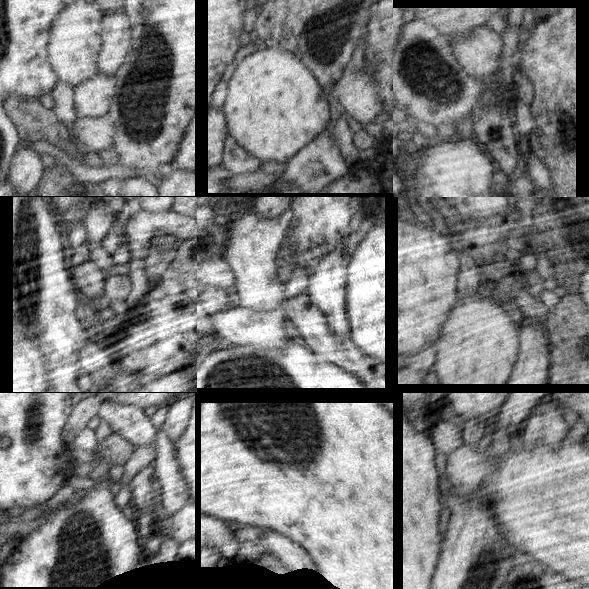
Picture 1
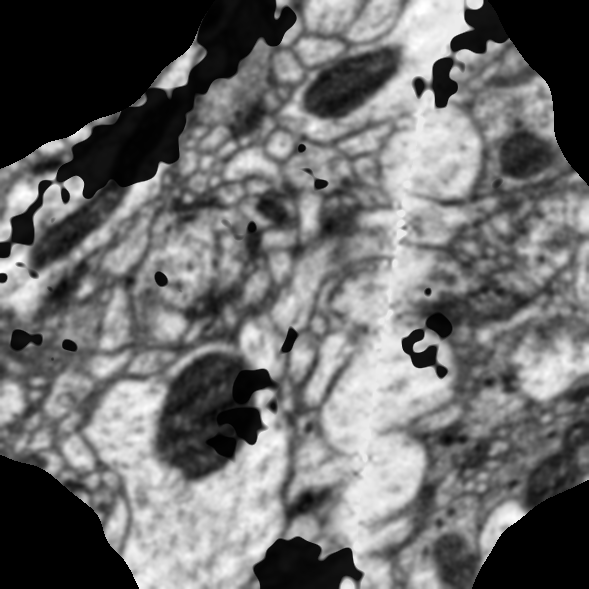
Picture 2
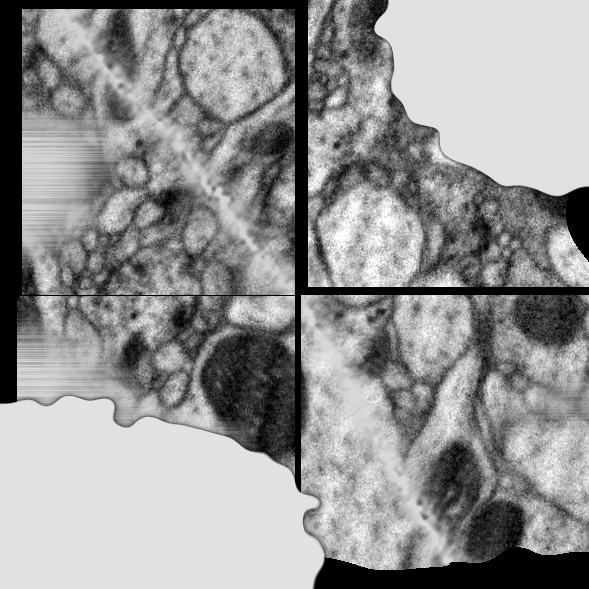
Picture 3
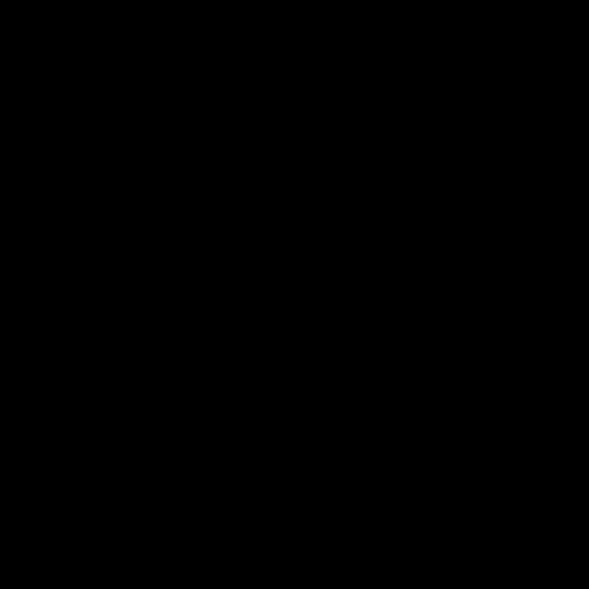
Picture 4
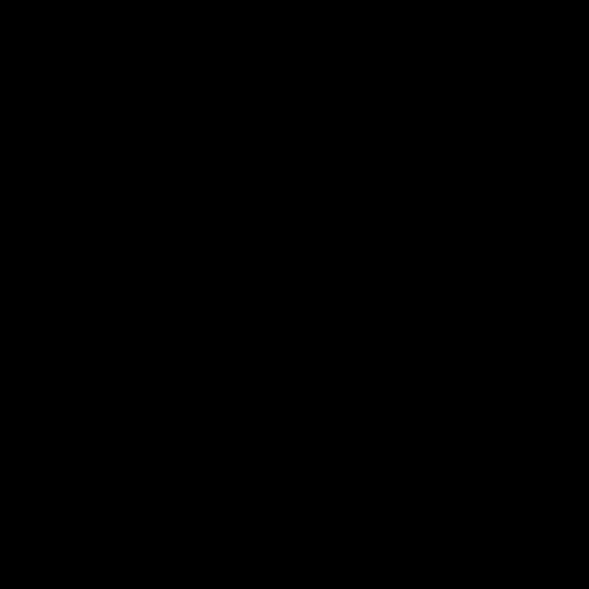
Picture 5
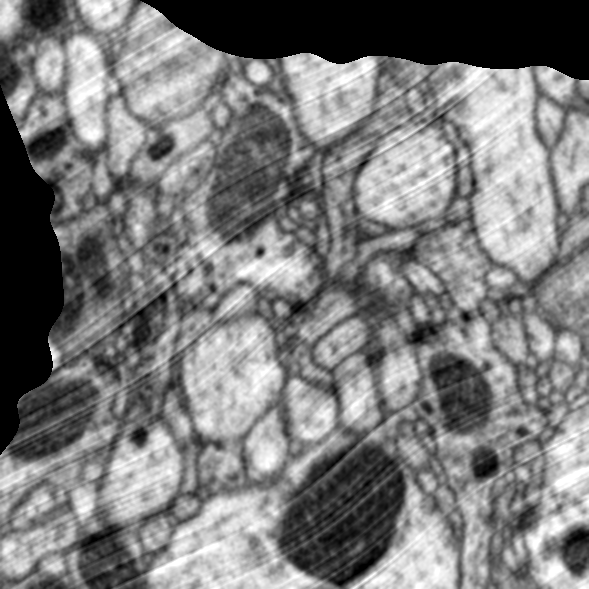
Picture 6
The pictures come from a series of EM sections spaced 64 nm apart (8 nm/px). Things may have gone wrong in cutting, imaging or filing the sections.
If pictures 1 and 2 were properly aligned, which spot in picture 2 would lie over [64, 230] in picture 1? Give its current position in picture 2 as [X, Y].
[199, 118]

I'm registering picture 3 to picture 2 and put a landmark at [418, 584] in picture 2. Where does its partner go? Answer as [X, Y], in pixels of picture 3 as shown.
[536, 358]

